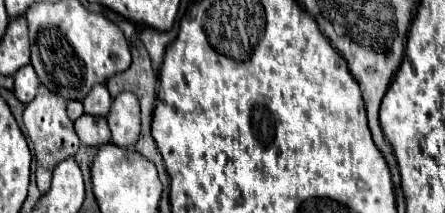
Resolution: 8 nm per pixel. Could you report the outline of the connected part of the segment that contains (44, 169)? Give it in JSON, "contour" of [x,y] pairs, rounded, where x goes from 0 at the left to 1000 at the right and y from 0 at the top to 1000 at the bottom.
{"contour":[[[97,394],[88,404],[88,432],[83,451],[74,460],[74,479],[65,479],[52,516],[52,573],[56,573],[56,601],[61,601],[61,629],[65,648],[74,657],[79,676],[79,742],[83,742],[83,883],[92,892],[92,911],[101,911],[115,873],[115,808],[119,789],[164,732],[178,695],[178,648],[164,610],[164,573],[155,563],[151,526],[146,526],[146,498],[151,498],[151,469],[119,441],[115,423],[106,423]]]}

